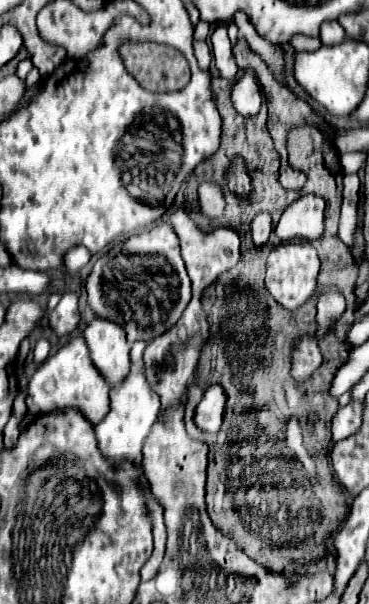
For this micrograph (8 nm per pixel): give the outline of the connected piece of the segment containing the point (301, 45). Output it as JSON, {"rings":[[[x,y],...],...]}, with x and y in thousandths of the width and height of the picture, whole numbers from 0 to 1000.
{"rings":[[[799,60],[799,63],[789,63],[783,73],[789,73],[799,83],[832,83],[832,86],[859,83],[859,79],[870,76],[864,63],[848,63],[848,60]]]}

